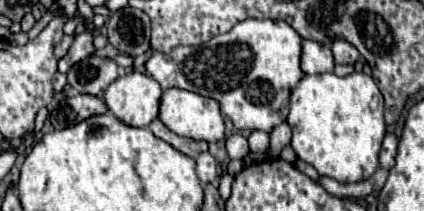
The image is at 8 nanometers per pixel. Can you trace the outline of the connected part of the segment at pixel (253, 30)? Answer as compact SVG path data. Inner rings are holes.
M243 20L235 24L229 32L217 34L209 42L201 46L177 46L169 54L155 52L147 62L145 70L153 76L163 90L167 88L183 88L197 92L201 96L215 98L221 104L221 112L231 118L235 128L239 130L263 130L271 132L277 124L285 122L289 112L289 94L303 78L303 70L299 66L301 58L301 42L303 38L283 20Z

